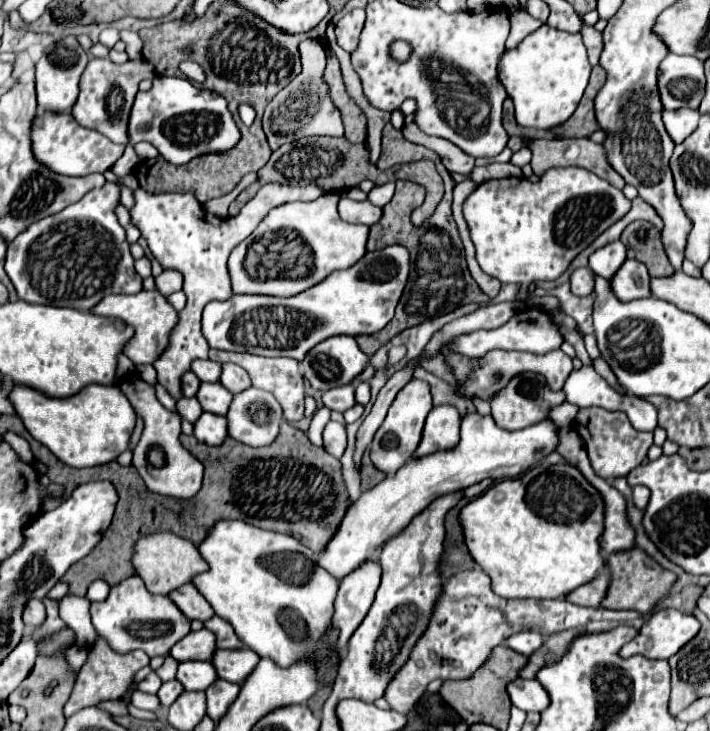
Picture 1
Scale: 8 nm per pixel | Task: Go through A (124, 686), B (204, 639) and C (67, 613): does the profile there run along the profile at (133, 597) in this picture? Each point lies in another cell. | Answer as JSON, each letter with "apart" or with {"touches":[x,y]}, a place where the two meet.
{"A":{"touches":[123,653]},"B":{"touches":[179,641]},"C":{"touches":[91,621]}}

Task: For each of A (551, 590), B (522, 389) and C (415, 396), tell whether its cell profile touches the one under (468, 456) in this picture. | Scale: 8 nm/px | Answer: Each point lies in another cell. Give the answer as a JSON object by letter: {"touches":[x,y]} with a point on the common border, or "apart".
{"A":{"touches":[520,474]},"B":{"touches":[515,429]},"C":{"touches":[399,467]}}

